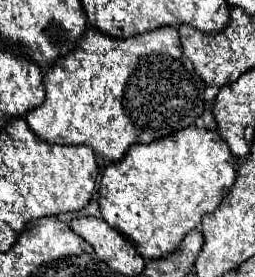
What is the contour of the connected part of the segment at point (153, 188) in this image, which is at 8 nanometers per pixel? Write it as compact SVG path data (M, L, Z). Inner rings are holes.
M190 127L150 145L132 145L126 159L104 169L98 203L102 219L130 239L144 259L160 259L174 249L186 233L200 227L202 215L216 211L234 185L234 155L212 129Z

